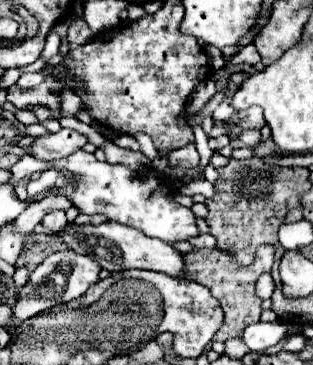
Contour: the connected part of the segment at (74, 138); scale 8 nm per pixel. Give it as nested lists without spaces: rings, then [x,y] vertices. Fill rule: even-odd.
[[[61,128],[55,134],[45,134],[41,136],[33,148],[33,156],[39,160],[55,160],[55,158],[65,158],[77,150],[81,150],[87,144],[87,136],[75,132],[75,130],[67,130]]]

